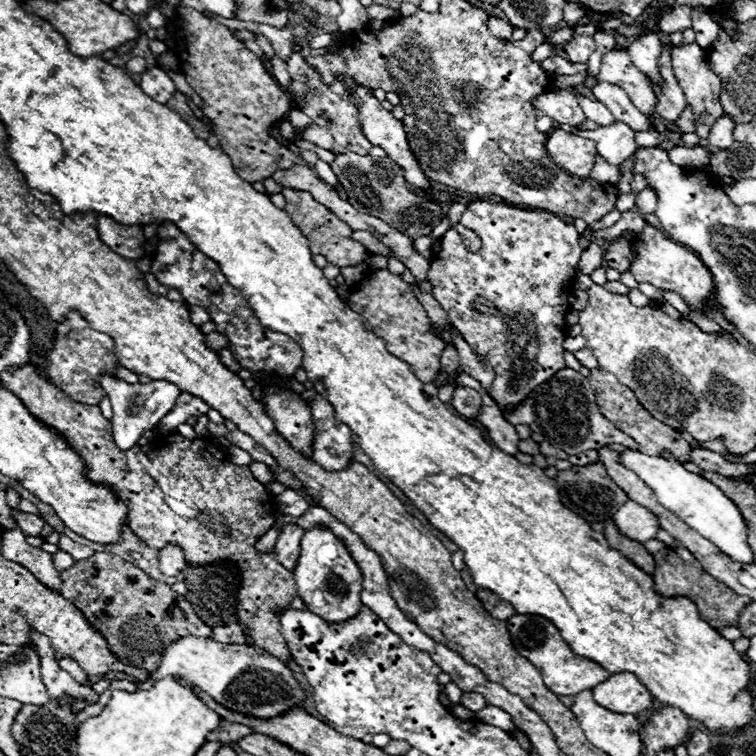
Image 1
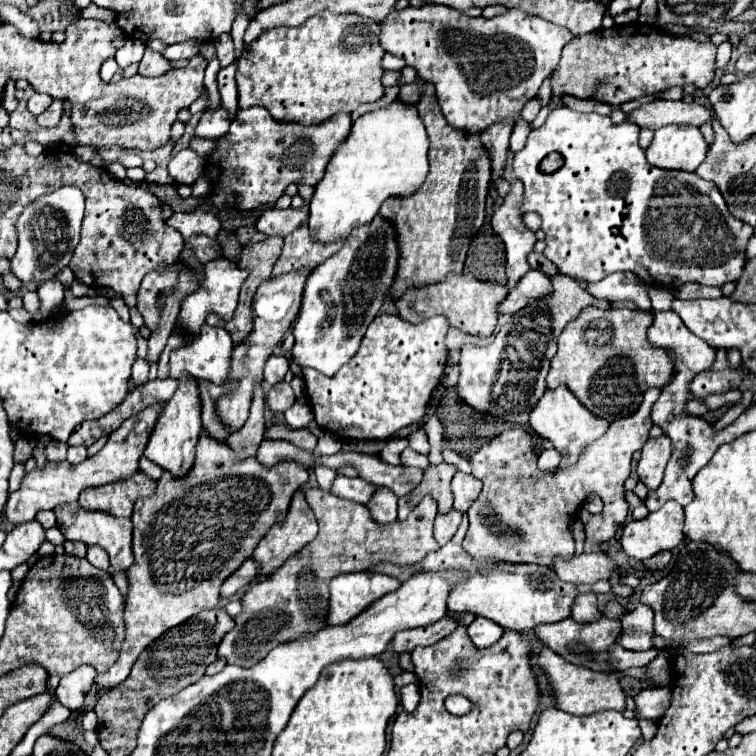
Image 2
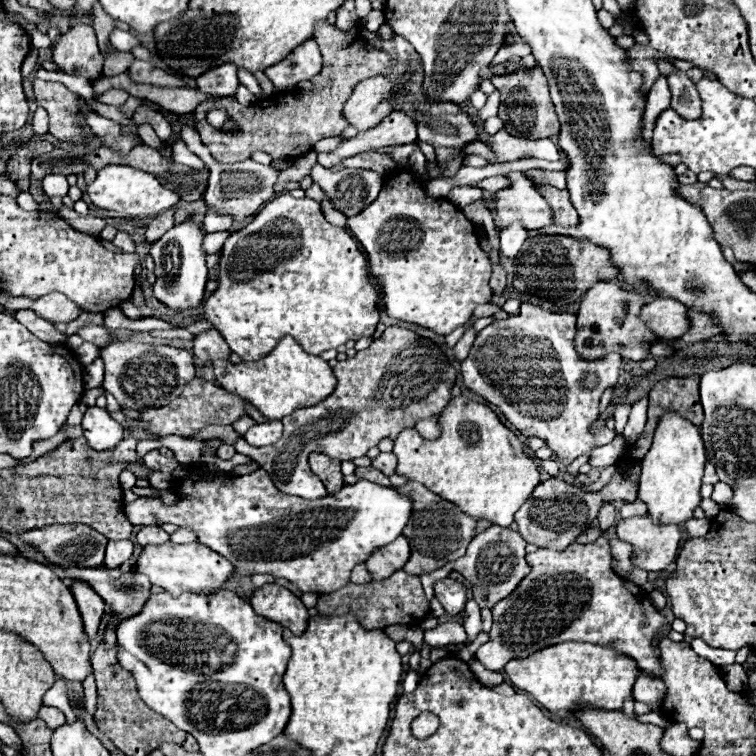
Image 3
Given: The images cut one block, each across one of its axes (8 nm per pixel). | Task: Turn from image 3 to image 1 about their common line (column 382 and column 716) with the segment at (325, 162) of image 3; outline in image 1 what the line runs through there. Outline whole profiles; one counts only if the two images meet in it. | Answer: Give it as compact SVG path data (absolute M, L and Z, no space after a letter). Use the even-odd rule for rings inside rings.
M720 116L712 128L710 128L710 136L708 136L708 142L720 150L726 150L734 138L732 138L732 132L734 132L734 122L728 118L728 116Z

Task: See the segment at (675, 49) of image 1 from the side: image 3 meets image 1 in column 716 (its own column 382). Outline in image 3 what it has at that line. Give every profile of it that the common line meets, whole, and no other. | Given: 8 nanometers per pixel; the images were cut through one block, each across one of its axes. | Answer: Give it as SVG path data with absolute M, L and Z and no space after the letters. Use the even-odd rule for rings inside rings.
M374 76L360 82L342 108L348 124L358 130L378 126L380 120L392 112L392 106L388 104L392 86L394 82L390 82L386 76Z

